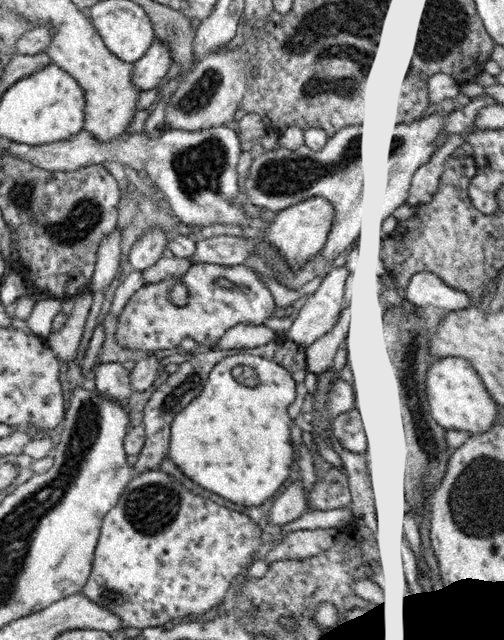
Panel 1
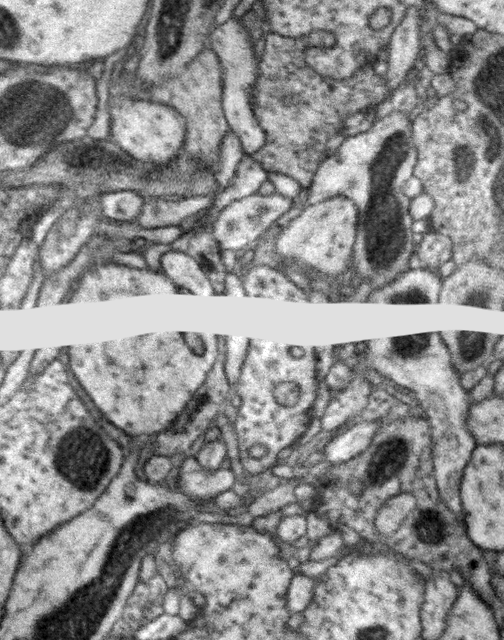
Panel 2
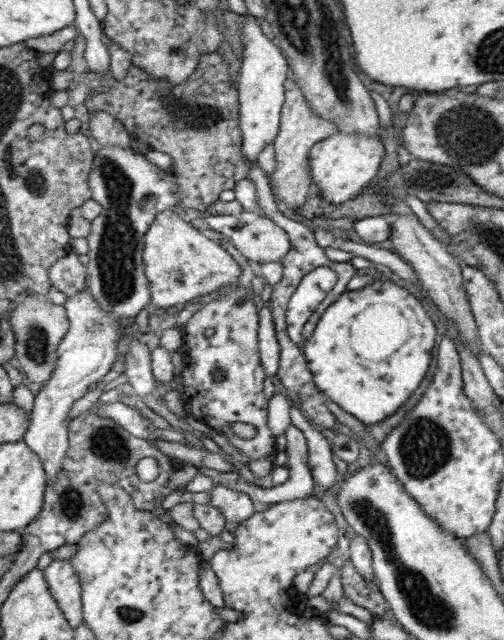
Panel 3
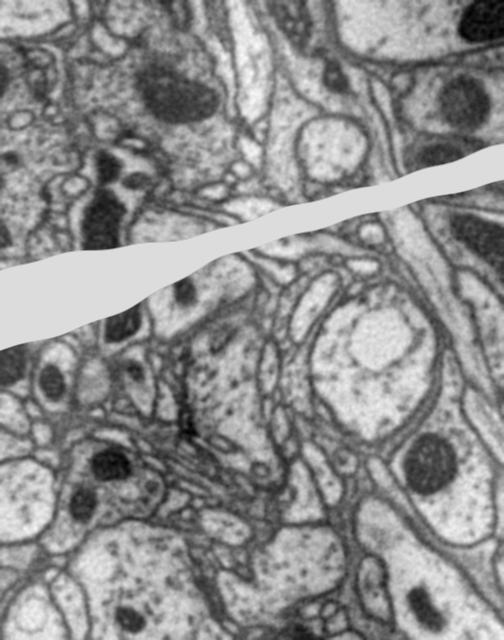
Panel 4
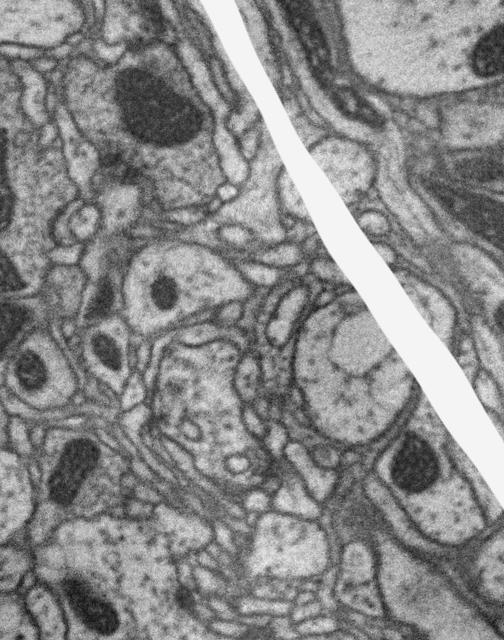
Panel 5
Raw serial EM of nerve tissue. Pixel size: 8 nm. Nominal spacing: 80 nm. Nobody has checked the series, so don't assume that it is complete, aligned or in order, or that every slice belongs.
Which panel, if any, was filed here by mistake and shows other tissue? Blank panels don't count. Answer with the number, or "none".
none

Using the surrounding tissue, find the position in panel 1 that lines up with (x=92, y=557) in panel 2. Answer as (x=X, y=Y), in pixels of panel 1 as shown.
(x=56, y=520)

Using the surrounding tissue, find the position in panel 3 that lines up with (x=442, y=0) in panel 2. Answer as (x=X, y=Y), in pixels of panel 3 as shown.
(x=60, y=13)

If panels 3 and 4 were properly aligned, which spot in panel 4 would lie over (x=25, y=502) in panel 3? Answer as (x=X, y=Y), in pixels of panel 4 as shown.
(x=36, y=512)

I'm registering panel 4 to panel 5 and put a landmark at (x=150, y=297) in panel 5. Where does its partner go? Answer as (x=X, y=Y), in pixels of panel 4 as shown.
(x=169, y=308)

